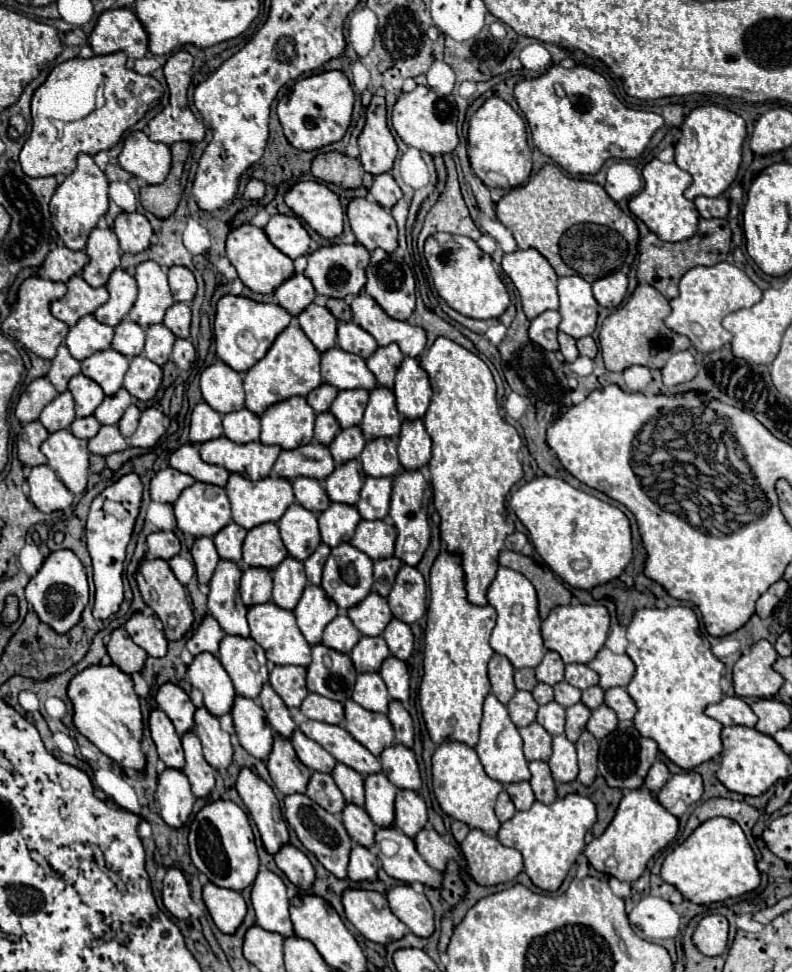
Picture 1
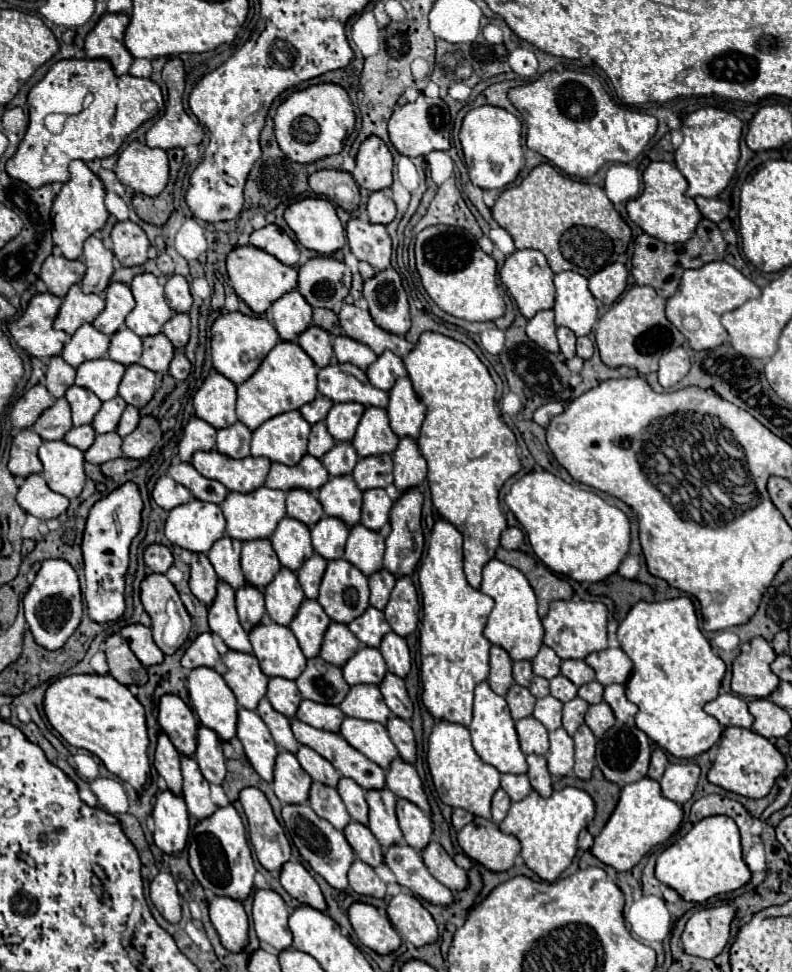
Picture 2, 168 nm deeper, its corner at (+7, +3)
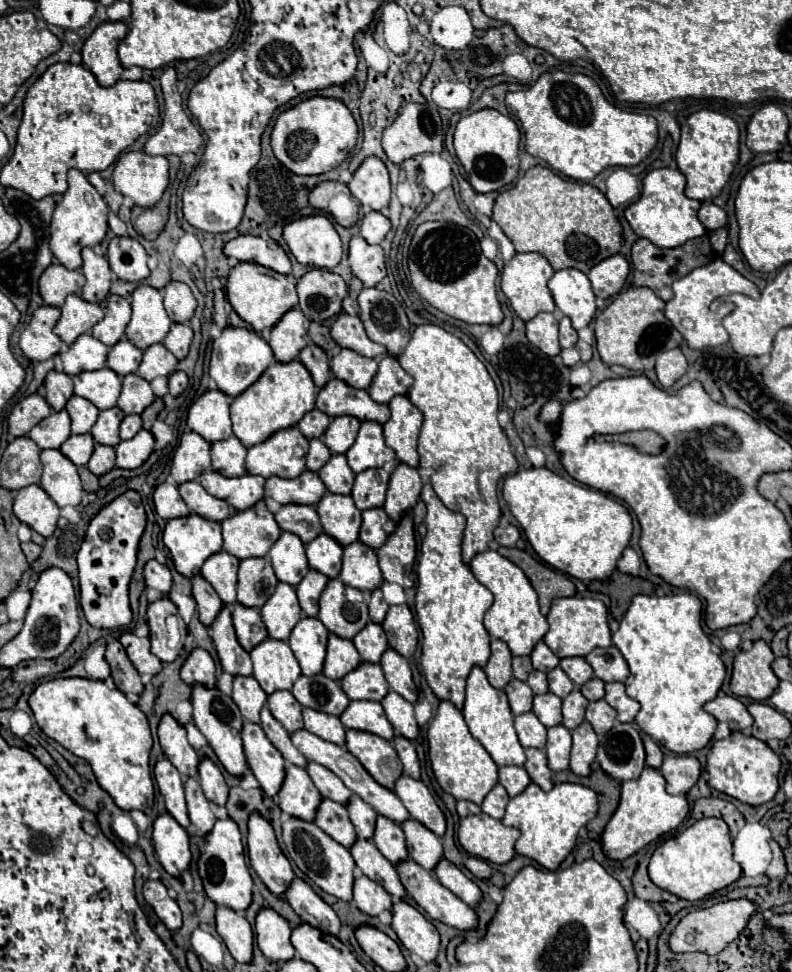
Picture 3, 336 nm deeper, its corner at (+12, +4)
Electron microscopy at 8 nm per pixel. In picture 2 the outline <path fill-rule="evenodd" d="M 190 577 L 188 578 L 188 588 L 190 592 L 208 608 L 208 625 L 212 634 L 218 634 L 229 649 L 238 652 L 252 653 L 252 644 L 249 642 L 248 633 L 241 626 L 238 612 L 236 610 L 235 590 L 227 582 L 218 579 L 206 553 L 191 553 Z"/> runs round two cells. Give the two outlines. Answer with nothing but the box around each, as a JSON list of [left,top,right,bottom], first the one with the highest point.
[[188,553,218,607],[208,579,252,653]]

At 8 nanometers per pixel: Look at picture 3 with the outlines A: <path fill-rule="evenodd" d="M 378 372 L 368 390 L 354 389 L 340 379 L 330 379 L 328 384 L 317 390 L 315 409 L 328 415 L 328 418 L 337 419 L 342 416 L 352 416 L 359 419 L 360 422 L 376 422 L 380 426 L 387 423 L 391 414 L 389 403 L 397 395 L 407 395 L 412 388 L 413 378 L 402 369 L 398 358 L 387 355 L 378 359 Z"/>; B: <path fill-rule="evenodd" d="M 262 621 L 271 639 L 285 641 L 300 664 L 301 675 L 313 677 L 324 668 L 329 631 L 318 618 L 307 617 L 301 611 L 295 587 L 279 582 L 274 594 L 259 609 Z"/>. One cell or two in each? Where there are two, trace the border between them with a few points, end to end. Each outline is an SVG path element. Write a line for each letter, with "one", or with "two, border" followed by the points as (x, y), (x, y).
A: two, border (367, 390), (367, 393), (374, 400), (388, 405)
B: two, border (304, 615), (289, 633), (287, 642)

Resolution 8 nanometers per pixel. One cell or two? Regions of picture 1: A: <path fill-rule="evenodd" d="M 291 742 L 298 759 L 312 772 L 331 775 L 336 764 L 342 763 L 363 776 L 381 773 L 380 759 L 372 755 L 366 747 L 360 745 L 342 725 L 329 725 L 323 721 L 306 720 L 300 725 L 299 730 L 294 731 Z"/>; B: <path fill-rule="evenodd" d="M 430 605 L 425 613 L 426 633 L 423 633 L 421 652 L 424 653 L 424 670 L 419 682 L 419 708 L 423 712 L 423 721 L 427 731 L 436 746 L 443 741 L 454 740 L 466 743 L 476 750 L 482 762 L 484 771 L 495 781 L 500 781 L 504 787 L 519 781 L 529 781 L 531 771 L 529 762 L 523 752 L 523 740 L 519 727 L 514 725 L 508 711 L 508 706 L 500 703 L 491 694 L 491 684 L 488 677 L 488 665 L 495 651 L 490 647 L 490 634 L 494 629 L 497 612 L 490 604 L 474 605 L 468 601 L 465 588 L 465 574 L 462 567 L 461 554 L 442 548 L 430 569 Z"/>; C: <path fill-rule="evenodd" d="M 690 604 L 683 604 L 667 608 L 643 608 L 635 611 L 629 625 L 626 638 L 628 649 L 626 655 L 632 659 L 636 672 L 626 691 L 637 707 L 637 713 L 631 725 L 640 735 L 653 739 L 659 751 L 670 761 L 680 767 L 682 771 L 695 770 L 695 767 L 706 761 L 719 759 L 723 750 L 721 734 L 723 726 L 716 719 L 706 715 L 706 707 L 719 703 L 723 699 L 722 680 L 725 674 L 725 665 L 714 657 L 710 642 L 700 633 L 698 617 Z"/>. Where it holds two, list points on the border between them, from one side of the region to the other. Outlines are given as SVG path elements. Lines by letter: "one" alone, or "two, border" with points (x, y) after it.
A: two, border (298, 730), (301, 730), (309, 738), (315, 740), (337, 762)
B: two, border (490, 694), (484, 699), (482, 704), (478, 739), (473, 748)
C: one

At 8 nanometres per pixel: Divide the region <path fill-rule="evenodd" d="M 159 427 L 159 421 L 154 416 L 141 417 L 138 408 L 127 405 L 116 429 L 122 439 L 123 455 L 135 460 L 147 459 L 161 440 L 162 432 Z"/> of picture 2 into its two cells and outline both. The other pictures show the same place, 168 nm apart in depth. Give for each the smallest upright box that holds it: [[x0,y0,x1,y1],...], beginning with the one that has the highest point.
[[116,405,141,439],[122,416,161,460]]

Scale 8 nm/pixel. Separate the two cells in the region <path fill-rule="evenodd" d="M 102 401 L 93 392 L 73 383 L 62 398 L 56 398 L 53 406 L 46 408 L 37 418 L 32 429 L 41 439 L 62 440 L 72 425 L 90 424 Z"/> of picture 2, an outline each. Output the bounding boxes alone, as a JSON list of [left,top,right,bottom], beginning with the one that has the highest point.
[[64,383,102,426],[32,398,72,440]]

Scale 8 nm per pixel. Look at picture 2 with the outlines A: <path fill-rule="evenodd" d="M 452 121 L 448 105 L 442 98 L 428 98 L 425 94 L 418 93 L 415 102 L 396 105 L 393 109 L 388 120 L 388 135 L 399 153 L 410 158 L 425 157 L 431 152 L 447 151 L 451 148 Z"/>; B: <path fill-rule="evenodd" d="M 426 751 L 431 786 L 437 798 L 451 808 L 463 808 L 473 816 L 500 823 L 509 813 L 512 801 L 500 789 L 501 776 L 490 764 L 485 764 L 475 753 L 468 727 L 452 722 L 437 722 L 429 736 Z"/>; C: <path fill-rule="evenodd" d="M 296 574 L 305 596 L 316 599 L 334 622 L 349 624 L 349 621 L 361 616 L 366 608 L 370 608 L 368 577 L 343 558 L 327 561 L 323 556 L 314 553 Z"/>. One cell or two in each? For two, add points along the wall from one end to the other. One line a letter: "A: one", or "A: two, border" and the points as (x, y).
A: one
B: two, border (499, 788), (492, 795), (490, 802), (491, 819)
C: two, border (327, 561), (319, 582), (316, 598)

